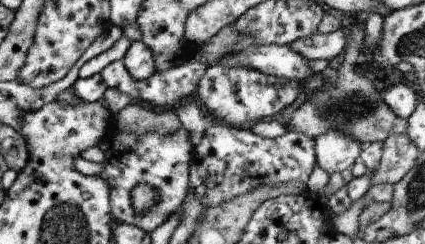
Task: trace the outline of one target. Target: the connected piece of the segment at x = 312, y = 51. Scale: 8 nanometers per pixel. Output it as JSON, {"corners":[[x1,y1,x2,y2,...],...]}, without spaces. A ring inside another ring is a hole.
{"corners":[[338,30,334,33,314,35,296,40,289,46,303,55,306,60,330,60,336,62,342,58,342,53,349,43,347,30]]}

